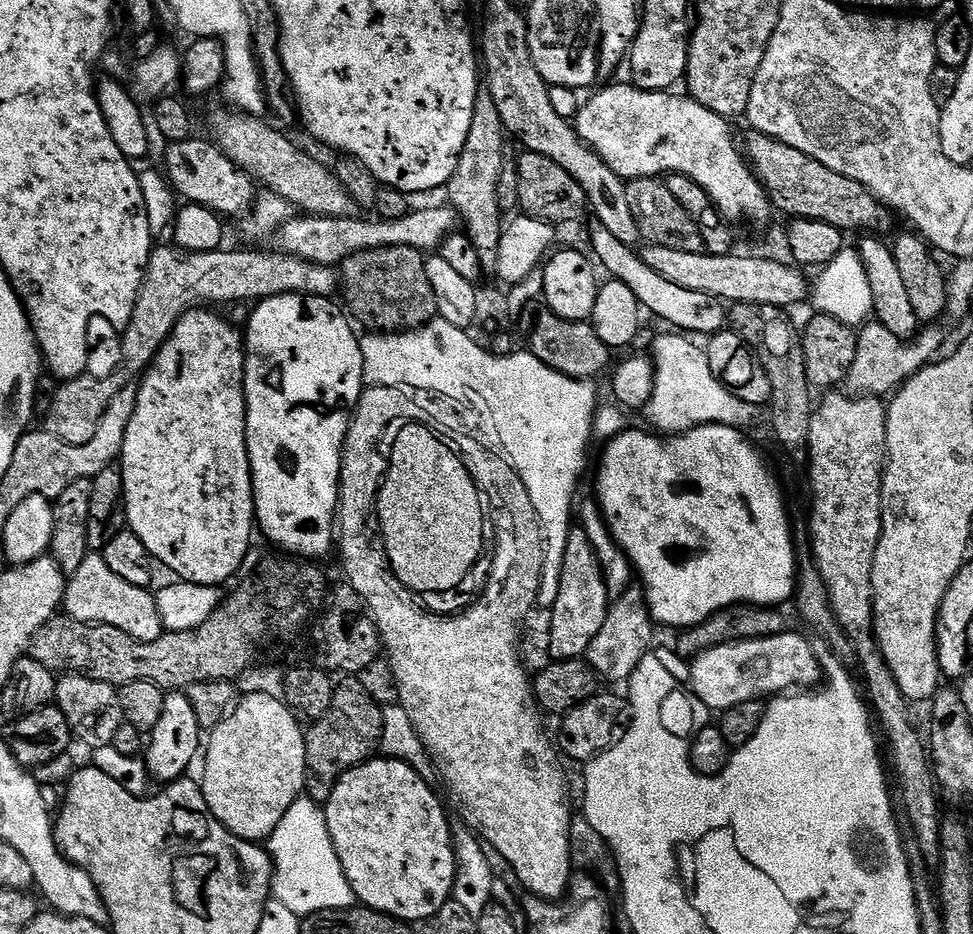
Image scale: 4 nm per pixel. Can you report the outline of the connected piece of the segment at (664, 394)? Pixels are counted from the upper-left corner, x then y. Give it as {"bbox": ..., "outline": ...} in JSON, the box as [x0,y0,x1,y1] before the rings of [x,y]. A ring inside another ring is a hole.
{"bbox":[646,332,765,434],"outline":[[[678,332],[659,333],[650,354],[656,367],[655,388],[646,405],[646,413],[655,431],[662,434],[683,434],[698,425],[722,424],[741,430],[748,429],[750,423],[765,421],[763,405],[743,402],[727,385],[721,383],[710,367],[707,351]]]}

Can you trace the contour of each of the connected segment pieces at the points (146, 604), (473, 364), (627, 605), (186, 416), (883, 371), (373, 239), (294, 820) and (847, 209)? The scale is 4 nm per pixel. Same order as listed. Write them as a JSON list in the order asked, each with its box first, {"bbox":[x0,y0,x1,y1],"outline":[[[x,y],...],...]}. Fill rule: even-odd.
[{"bbox":[63,554,166,642],"outline":[[[90,554],[78,570],[74,570],[67,577],[64,589],[63,611],[76,620],[87,624],[105,624],[114,626],[130,638],[142,642],[155,642],[163,636],[166,629],[162,618],[158,614],[155,595],[147,588],[130,586],[130,582],[118,578],[110,566],[106,566],[103,555]]]},{"bbox":[360,319,596,610],"outline":[[[434,319],[423,328],[413,328],[411,332],[393,332],[391,334],[368,334],[365,335],[360,342],[362,350],[362,358],[364,359],[364,379],[369,385],[378,388],[392,388],[395,384],[413,384],[425,388],[436,388],[436,390],[444,390],[446,394],[454,394],[458,396],[458,392],[472,392],[472,388],[480,388],[480,393],[487,397],[488,403],[491,404],[491,411],[496,415],[496,442],[488,447],[489,452],[493,452],[495,456],[499,456],[501,460],[505,460],[507,464],[512,465],[512,469],[518,474],[518,478],[522,478],[522,482],[526,486],[526,494],[530,494],[530,502],[534,502],[536,507],[536,519],[540,521],[540,530],[544,533],[544,569],[542,570],[542,578],[540,579],[540,598],[539,607],[544,610],[551,609],[552,603],[558,598],[558,586],[562,578],[562,562],[566,554],[566,538],[568,532],[574,527],[572,520],[572,503],[576,500],[576,491],[580,488],[580,479],[584,476],[584,467],[588,464],[588,443],[592,440],[592,419],[596,416],[596,388],[591,379],[577,378],[575,376],[567,376],[558,370],[554,370],[550,366],[546,366],[538,358],[534,358],[531,352],[527,350],[516,350],[510,356],[495,356],[482,343],[475,344],[471,340],[469,333],[458,326],[452,326],[442,319]]]},{"bbox":[586,587,654,684],"outline":[[[643,587],[627,588],[621,596],[611,601],[606,622],[602,622],[602,630],[590,642],[586,659],[590,667],[600,677],[601,681],[620,684],[631,681],[634,670],[642,658],[649,655],[648,643],[652,640],[654,621],[648,610],[648,601]]]},{"bbox":[118,306,256,586],"outline":[[[199,306],[185,312],[183,318],[172,327],[168,341],[160,347],[159,354],[143,373],[136,390],[134,418],[130,418],[126,426],[126,438],[118,457],[118,467],[124,475],[124,514],[127,527],[138,538],[142,538],[142,546],[146,546],[153,561],[157,565],[165,564],[172,572],[180,572],[179,579],[189,584],[224,586],[243,566],[244,559],[248,556],[248,547],[252,544],[252,528],[254,532],[256,503],[252,497],[252,467],[246,438],[248,408],[244,405],[244,342],[241,333],[236,333],[234,325],[227,324],[218,313],[212,311],[216,310]]]},{"bbox":[847,322,944,398],"outline":[[[868,322],[859,329],[856,341],[858,354],[854,358],[854,366],[850,366],[848,371],[847,387],[852,387],[849,389],[853,393],[862,396],[884,398],[895,393],[905,380],[909,380],[914,373],[920,372],[941,355],[944,332],[940,326],[924,326],[915,336],[905,339],[878,322]]]},{"bbox":[275,206,458,266],"outline":[[[451,206],[444,208],[420,208],[409,211],[407,216],[397,220],[360,220],[356,216],[334,218],[333,216],[310,216],[307,214],[289,218],[275,229],[275,251],[285,252],[291,256],[300,256],[311,264],[331,264],[339,266],[346,258],[362,250],[374,250],[386,246],[410,246],[419,252],[427,253],[428,248],[439,249],[440,244],[458,228],[458,213]]]},{"bbox":[266,798,357,917],"outline":[[[301,798],[286,810],[282,822],[272,832],[266,844],[272,857],[271,895],[282,906],[294,910],[298,917],[306,917],[318,910],[350,908],[357,903],[354,890],[338,862],[330,830],[326,826],[324,809],[311,798]]]},{"bbox":[746,130,889,234],"outline":[[[755,130],[749,133],[746,159],[767,190],[769,200],[788,218],[826,222],[845,234],[884,234],[887,230],[889,209],[866,190],[862,182],[846,178],[846,174],[838,174],[830,170],[830,166],[822,166],[822,162],[802,154],[802,150],[794,150],[794,146],[786,146],[773,136]]]}]

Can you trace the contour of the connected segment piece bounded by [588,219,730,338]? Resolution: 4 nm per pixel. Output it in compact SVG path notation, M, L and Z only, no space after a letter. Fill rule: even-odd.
M593 219L591 223L588 228L588 234L592 238L591 255L603 271L604 268L608 271L607 275L611 279L621 280L626 286L630 286L630 290L634 290L634 298L638 298L645 313L653 312L658 319L673 324L673 329L684 334L697 332L698 335L704 336L703 338L711 338L717 332L725 331L730 311L725 301L710 294L702 294L702 290L686 290L683 286L674 286L674 282L662 278L662 274L654 274L654 270L646 266L646 262L633 245L618 242L618 238L614 238L614 234L610 234L610 230L606 230L606 226L602 226L600 220Z

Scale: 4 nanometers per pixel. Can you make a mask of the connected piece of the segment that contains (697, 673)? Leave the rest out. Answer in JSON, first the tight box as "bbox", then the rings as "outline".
{"bbox":[690,630,822,714],"outline":[[[786,630],[777,636],[762,638],[761,640],[739,640],[733,644],[714,646],[714,650],[706,650],[702,655],[691,661],[692,684],[690,691],[716,714],[722,714],[728,708],[738,706],[747,700],[763,701],[764,696],[775,698],[781,694],[791,693],[793,690],[812,690],[821,683],[822,669],[820,658],[814,654],[813,641],[792,630]]]}

